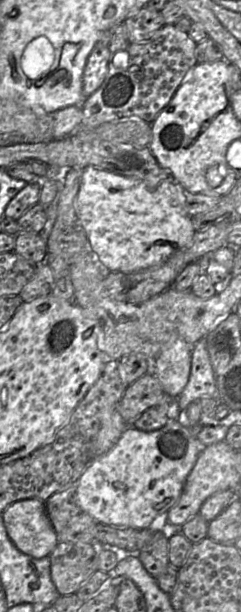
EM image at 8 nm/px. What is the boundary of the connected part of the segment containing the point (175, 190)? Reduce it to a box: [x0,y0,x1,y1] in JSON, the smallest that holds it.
[76,166,196,273]

